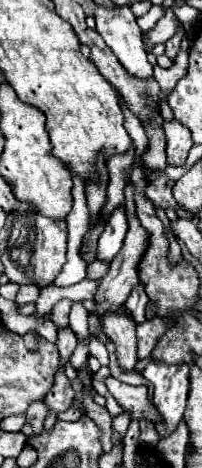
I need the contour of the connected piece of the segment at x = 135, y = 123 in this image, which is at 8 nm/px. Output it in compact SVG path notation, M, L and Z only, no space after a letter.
M118 95L120 97L120 105L122 105L122 113L124 113L124 125L126 125L126 131L128 131L128 135L132 137L132 141L134 141L134 145L136 145L136 159L138 159L138 155L146 149L146 133L144 133L144 129L142 129L142 123L134 117L134 113L126 107L126 103L124 103L124 99L122 99L122 95Z

